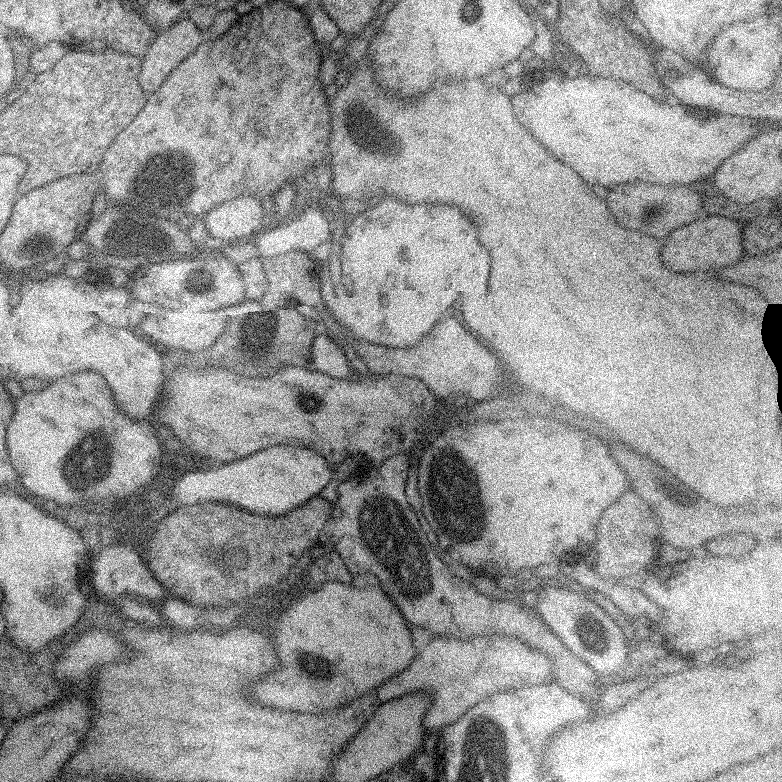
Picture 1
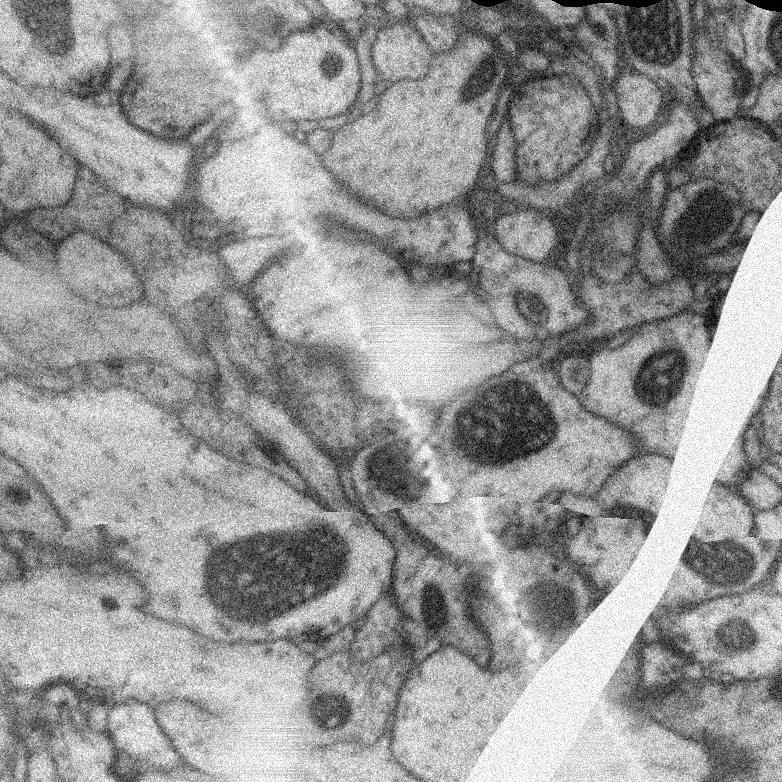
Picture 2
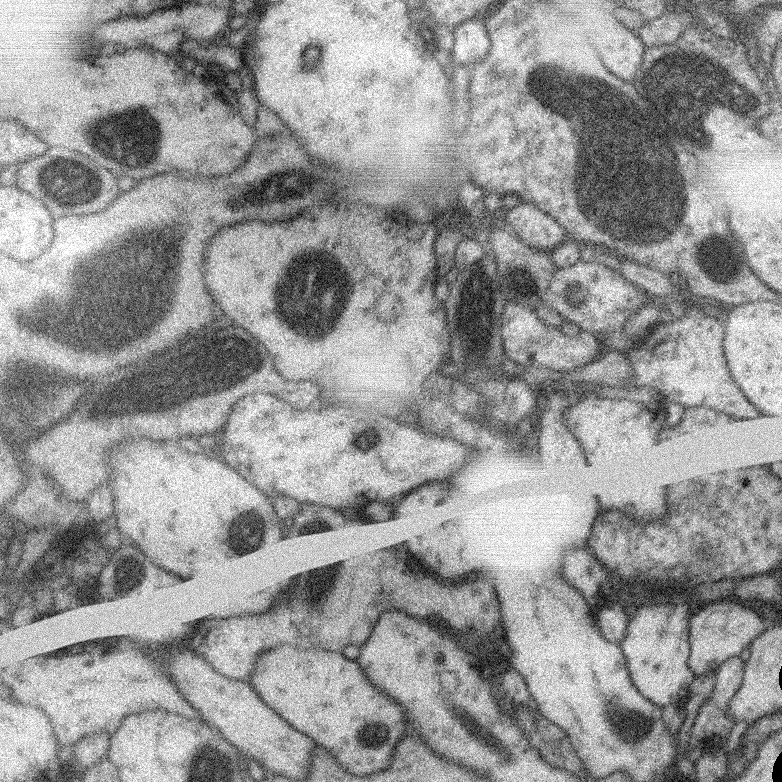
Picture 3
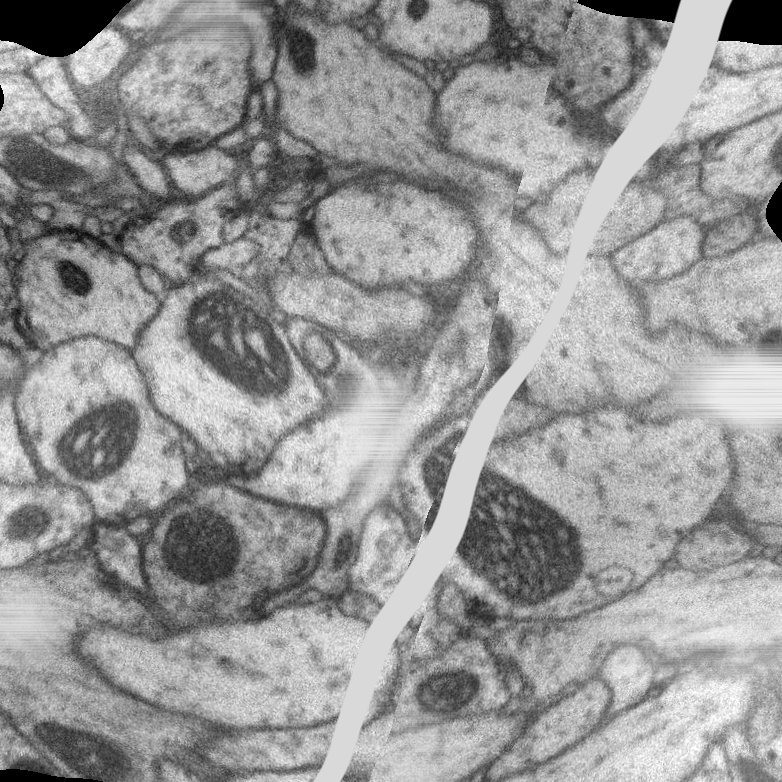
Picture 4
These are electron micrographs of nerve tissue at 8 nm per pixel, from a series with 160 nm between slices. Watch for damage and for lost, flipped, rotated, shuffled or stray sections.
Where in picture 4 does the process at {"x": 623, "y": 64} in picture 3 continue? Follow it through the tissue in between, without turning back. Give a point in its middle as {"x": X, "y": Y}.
{"x": 95, "y": 57}

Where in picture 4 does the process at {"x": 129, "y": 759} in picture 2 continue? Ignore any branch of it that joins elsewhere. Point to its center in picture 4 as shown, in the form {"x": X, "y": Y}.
{"x": 629, "y": 675}

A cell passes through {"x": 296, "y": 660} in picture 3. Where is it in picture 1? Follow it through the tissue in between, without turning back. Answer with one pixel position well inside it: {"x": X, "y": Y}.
{"x": 332, "y": 647}

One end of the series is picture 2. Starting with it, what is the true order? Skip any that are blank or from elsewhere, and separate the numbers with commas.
2, 4, 1, 3

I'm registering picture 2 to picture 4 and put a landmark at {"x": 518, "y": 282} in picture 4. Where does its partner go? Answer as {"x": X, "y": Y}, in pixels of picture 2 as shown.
{"x": 216, "y": 328}

